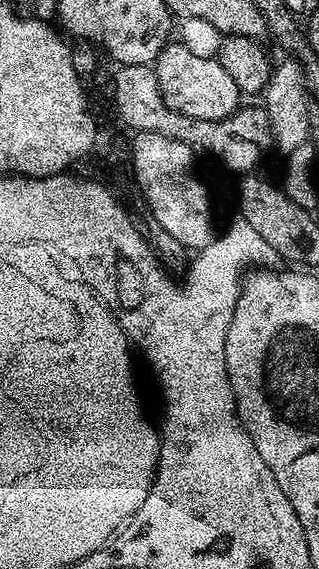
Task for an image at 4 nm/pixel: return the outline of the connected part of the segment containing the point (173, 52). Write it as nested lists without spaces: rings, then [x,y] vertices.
[[[168,43],[159,53],[159,58],[153,62],[153,68],[165,103],[181,115],[216,121],[228,117],[240,108],[241,94],[237,83],[233,83],[225,67],[221,67],[214,56],[202,57],[187,45]]]

